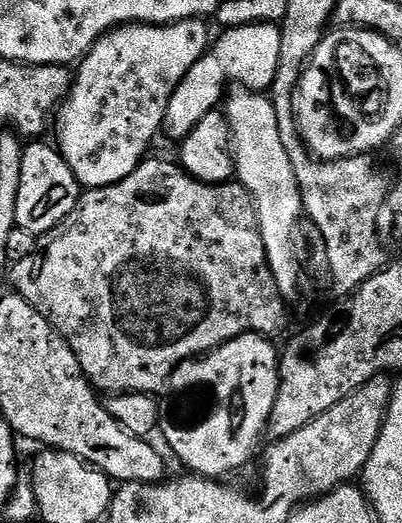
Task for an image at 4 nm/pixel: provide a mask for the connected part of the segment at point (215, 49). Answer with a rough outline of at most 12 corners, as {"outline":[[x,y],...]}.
{"outline":[[275,23],[220,32],[167,105],[180,141],[218,110],[229,79],[265,93],[279,69]]}

